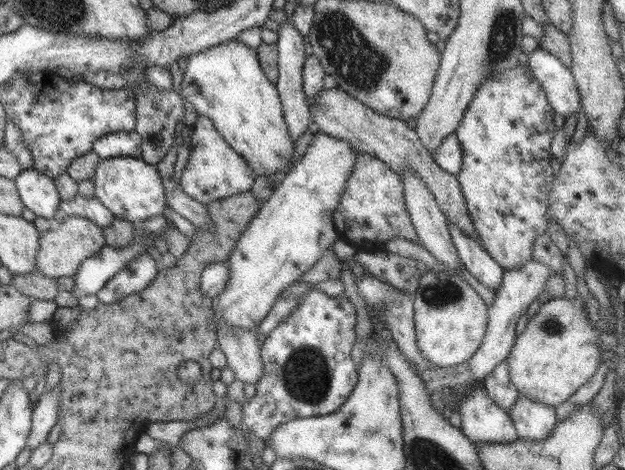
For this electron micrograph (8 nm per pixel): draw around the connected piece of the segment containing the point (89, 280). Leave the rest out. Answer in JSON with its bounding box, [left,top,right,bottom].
[71,238,148,297]

